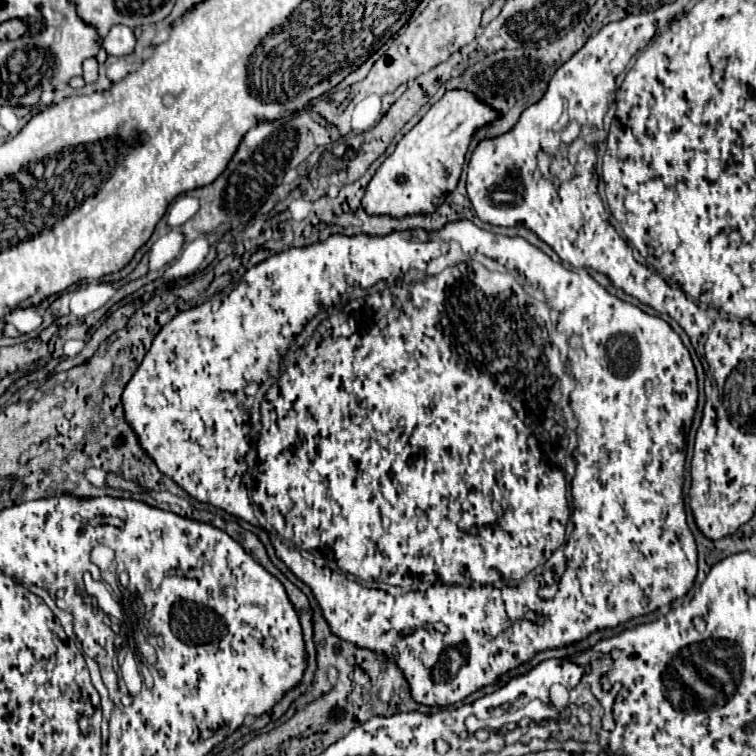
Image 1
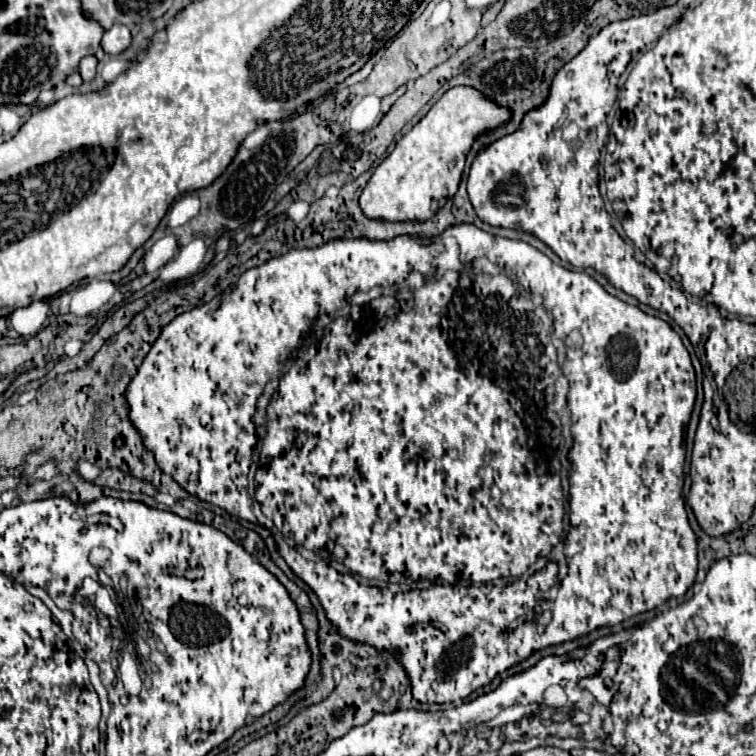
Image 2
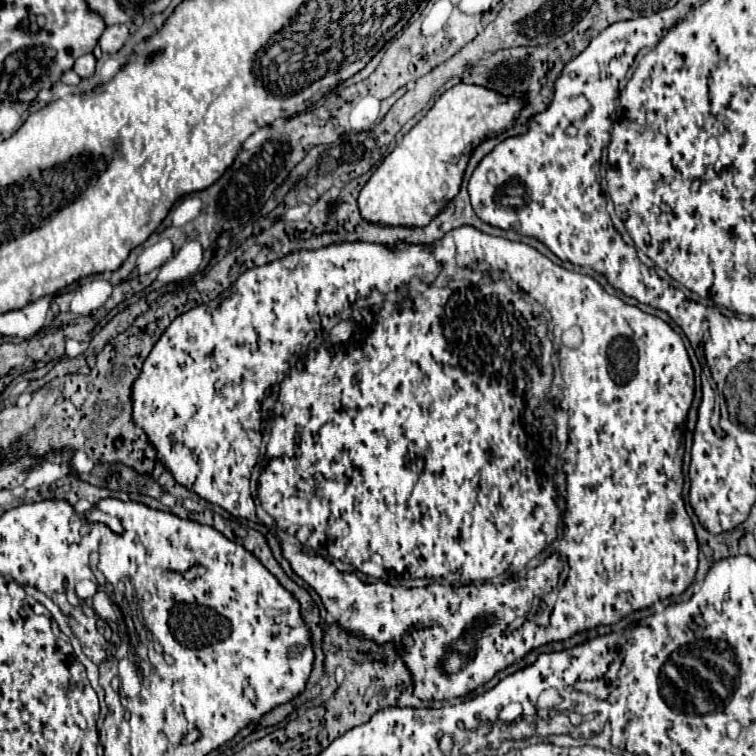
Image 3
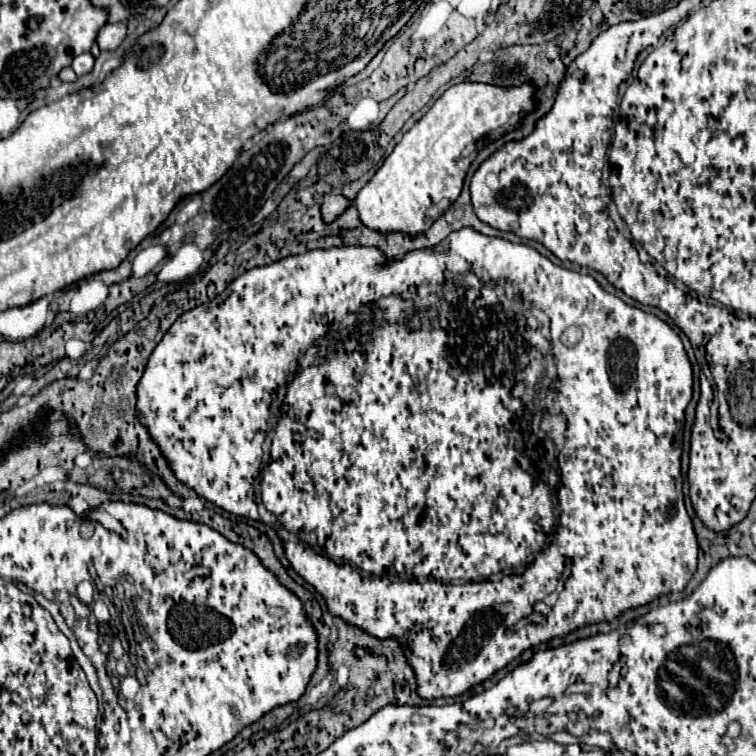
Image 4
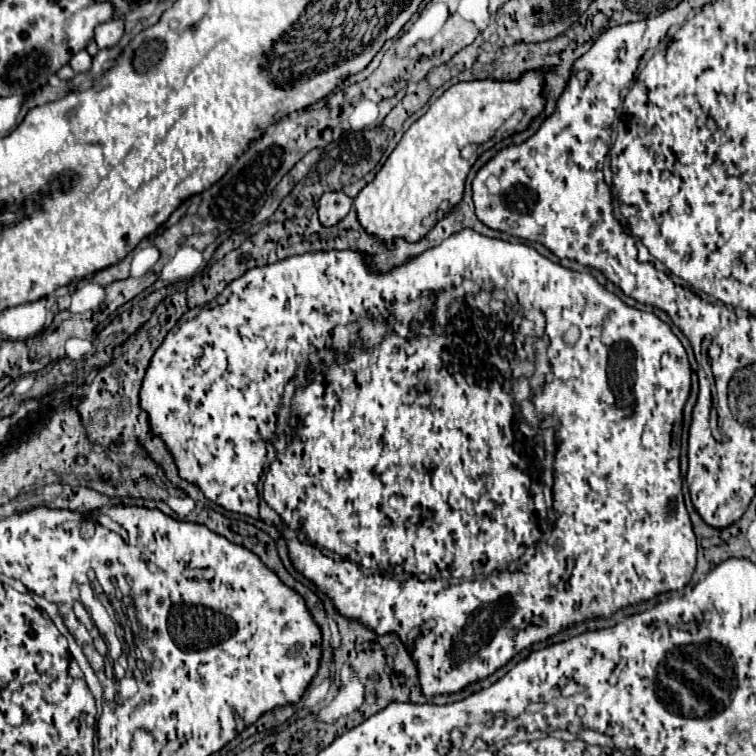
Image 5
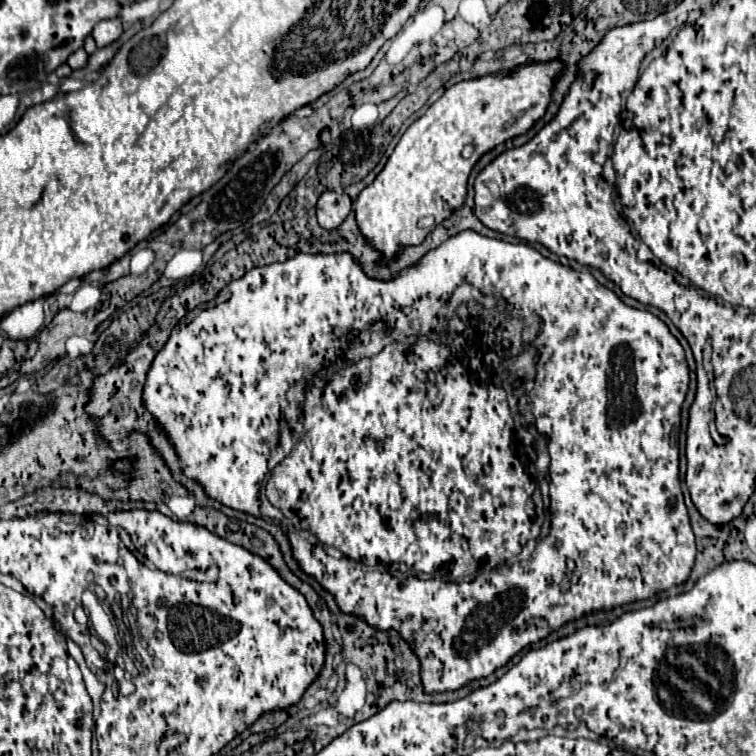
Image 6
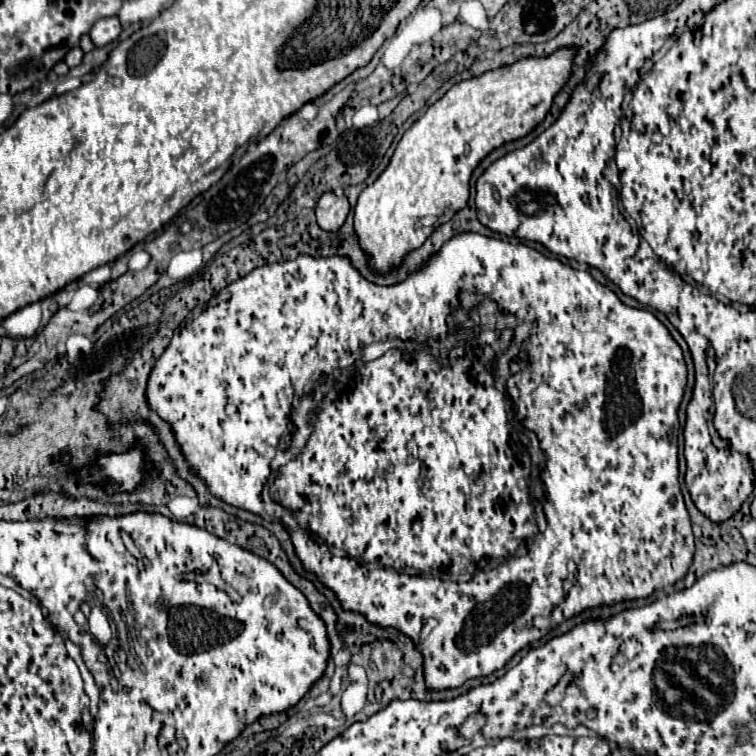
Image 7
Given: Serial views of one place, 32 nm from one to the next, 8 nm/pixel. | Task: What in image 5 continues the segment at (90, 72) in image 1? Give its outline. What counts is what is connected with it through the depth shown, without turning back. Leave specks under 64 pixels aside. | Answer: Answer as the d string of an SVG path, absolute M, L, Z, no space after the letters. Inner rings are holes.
M84 50L84 52L78 52L76 56L72 56L72 60L70 60L68 64L70 64L70 68L72 68L74 72L86 72L86 70L90 68L90 64L92 64L92 58L90 58L90 54Z

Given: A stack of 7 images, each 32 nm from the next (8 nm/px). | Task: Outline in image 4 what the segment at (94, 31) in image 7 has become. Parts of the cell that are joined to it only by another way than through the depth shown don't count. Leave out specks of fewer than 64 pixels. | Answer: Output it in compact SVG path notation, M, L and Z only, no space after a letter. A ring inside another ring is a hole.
M106 22L100 28L96 42L98 42L100 50L116 50L120 46L120 42L124 40L124 36L126 36L126 24L124 22L120 22L120 24Z

